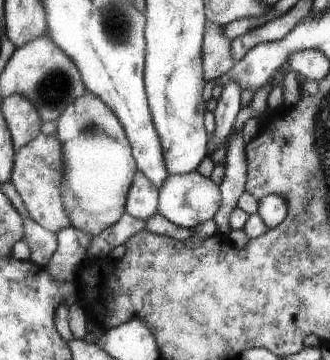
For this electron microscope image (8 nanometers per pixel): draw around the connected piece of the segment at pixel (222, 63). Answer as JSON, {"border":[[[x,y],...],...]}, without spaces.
{"border":[[[209,23],[204,32],[204,69],[206,77],[218,79],[232,69],[236,61],[232,57],[232,41],[224,35],[224,28]]]}

